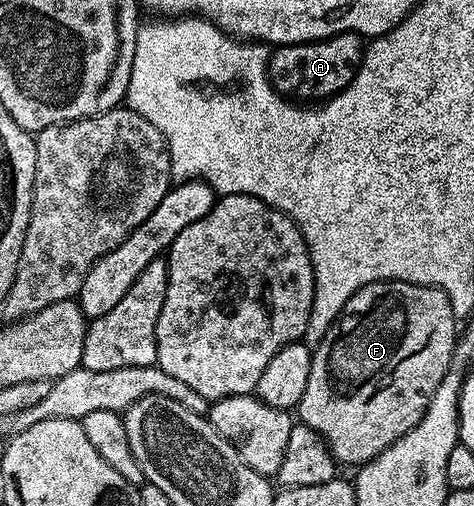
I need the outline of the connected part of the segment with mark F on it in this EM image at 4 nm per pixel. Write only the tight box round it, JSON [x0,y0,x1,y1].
[298,282,458,468]

